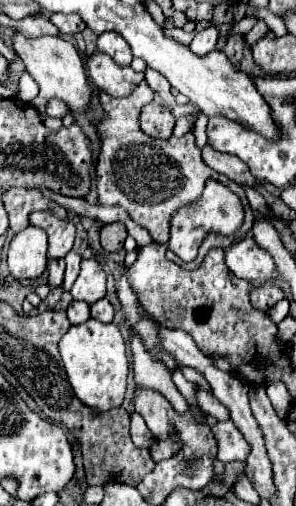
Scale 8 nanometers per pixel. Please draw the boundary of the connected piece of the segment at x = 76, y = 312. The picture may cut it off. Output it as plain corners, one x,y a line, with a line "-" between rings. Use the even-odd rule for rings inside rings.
73,300
67,306
67,318
69,318
71,324
83,324
83,322
87,322
89,320
89,304

